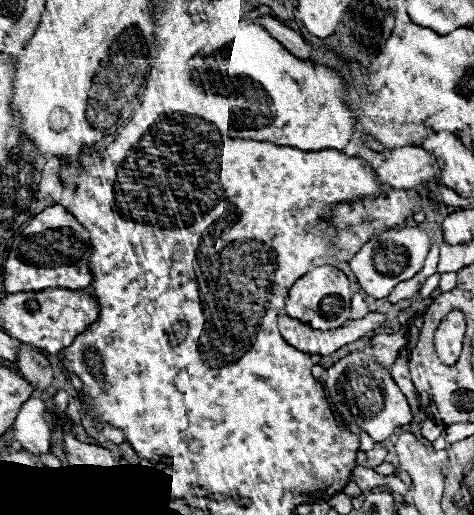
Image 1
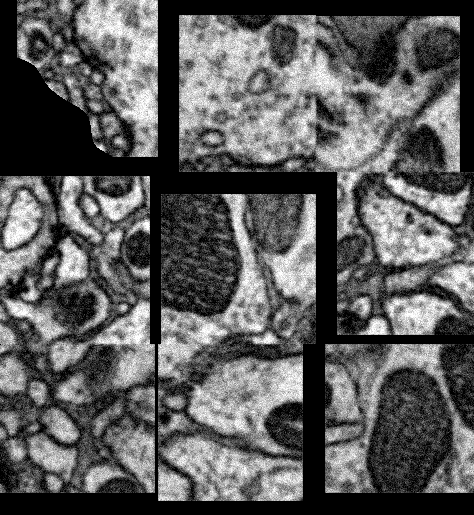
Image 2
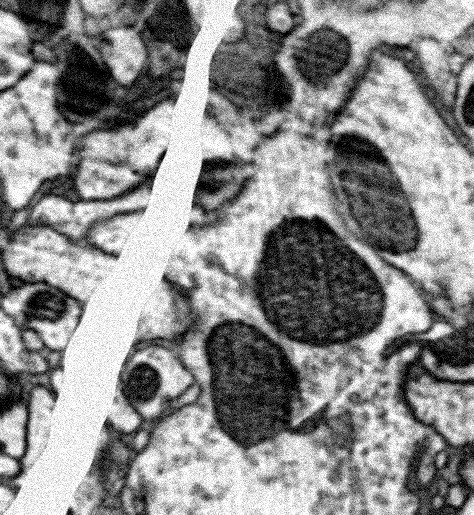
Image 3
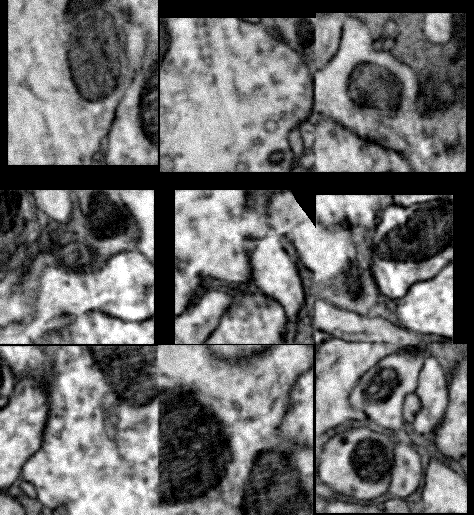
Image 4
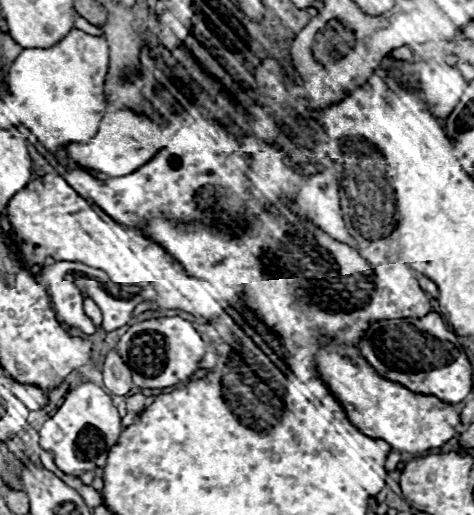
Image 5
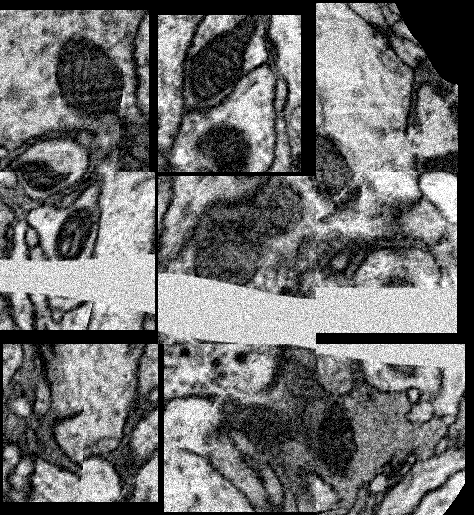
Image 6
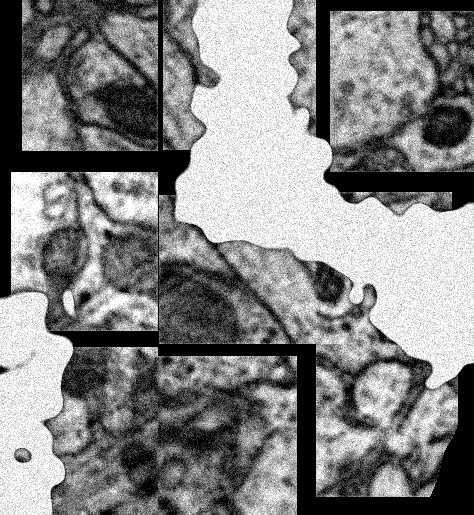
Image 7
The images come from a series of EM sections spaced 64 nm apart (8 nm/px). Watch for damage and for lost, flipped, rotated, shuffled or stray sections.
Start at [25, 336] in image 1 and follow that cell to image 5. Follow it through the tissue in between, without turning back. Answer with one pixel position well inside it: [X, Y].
[409, 422]

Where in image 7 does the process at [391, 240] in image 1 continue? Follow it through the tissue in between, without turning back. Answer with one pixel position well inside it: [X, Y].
[327, 284]

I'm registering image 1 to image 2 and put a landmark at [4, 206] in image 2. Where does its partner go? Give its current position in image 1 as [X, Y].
[472, 332]

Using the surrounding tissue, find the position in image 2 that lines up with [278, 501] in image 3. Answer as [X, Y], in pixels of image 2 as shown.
[194, 83]

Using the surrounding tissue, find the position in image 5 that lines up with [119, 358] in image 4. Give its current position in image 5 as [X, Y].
[263, 375]

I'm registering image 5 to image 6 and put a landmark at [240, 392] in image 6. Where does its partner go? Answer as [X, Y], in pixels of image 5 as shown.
[176, 137]

